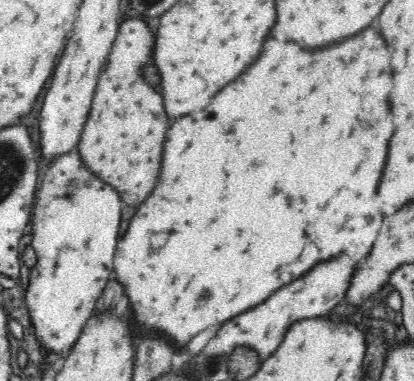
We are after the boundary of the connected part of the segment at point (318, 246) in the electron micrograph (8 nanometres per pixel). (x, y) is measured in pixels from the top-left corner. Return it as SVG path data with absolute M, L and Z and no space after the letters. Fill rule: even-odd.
M367 28L365 32L345 40L341 44L333 44L333 46L327 46L327 48L315 50L315 52L299 50L295 46L291 48L289 40L273 38L273 40L265 42L261 56L249 66L249 70L245 74L241 74L235 82L227 84L221 92L217 92L217 96L213 96L211 104L205 110L183 116L169 126L165 148L163 148L165 154L163 154L159 182L157 182L155 190L151 192L151 196L137 208L137 214L131 218L127 232L123 234L123 240L119 240L119 244L117 244L115 262L113 262L113 268L117 274L115 278L123 284L125 292L127 292L131 310L137 318L137 322L135 322L137 328L145 328L145 330L163 334L171 342L179 344L177 352L185 350L189 345L189 340L195 334L207 330L213 324L227 322L233 316L261 304L281 286L305 276L305 272L309 272L313 266L317 266L323 258L339 256L335 252L345 252L345 250L349 252L349 246L343 246L343 242L333 240L333 246L329 246L323 240L323 230L321 230L321 234L317 234L317 230L313 228L313 218L323 216L323 212L327 212L327 208L333 206L333 200L337 200L337 198L333 198L337 184L345 184L345 186L349 182L353 182L357 186L361 184L361 186L371 188L371 194L377 188L377 182L381 178L381 172L383 172L383 166L387 160L387 146L395 132L395 124L391 118L391 106L389 106L389 94L393 88L391 56L393 56L393 48L389 48L385 44L385 40L381 38L377 28Z

